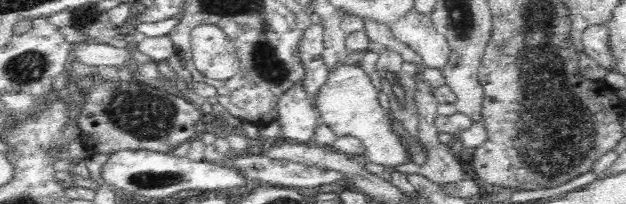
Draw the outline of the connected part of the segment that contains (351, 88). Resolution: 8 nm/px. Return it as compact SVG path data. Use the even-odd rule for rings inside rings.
M343 65L328 74L327 85L319 96L319 107L323 116L322 124L328 126L337 137L347 134L359 137L364 142L366 152L363 156L366 161L388 167L406 162L403 147L389 129L384 109L379 104L378 92L359 65Z

